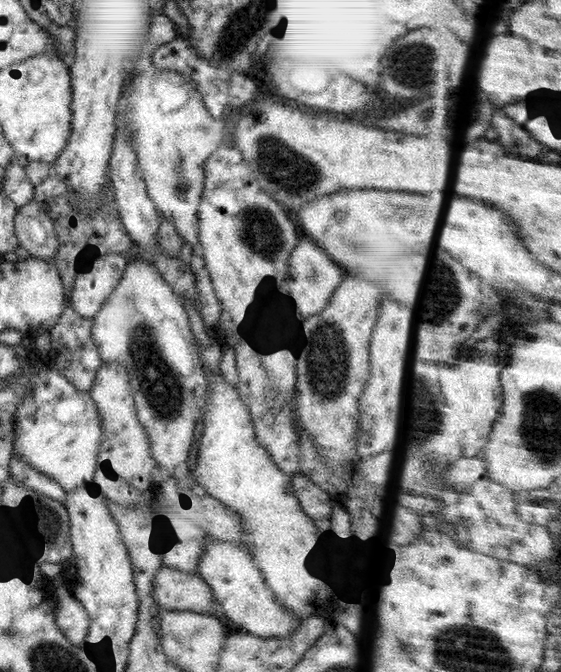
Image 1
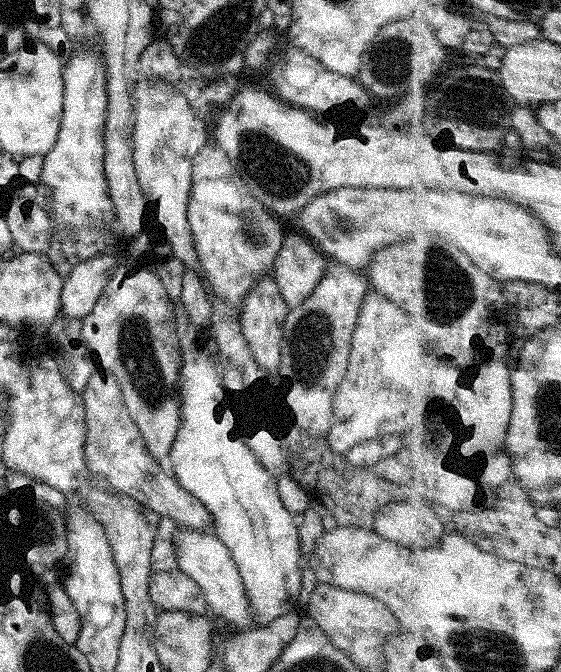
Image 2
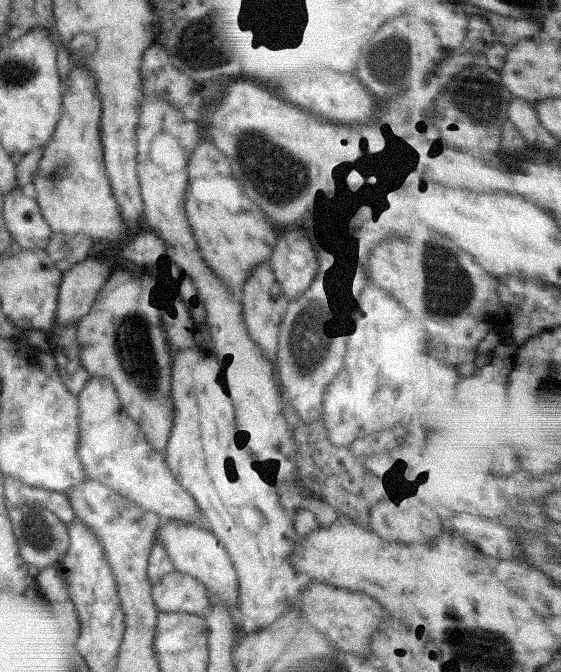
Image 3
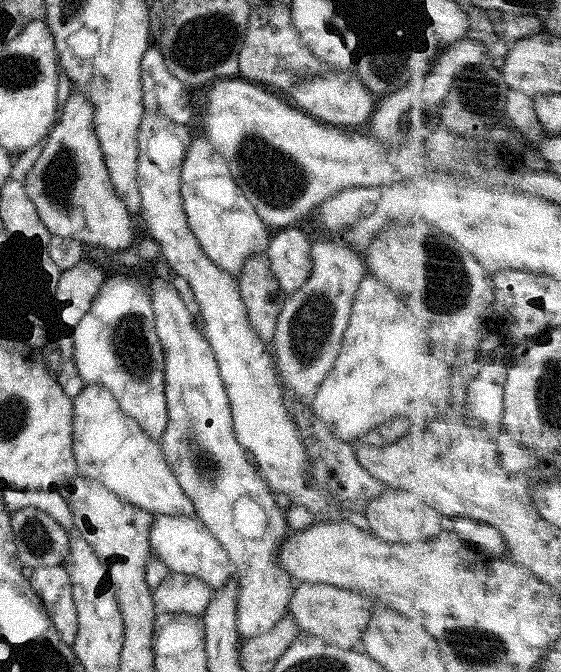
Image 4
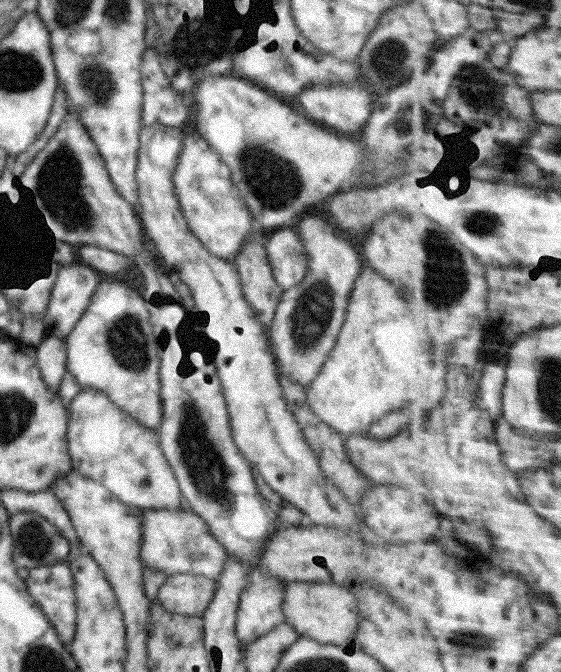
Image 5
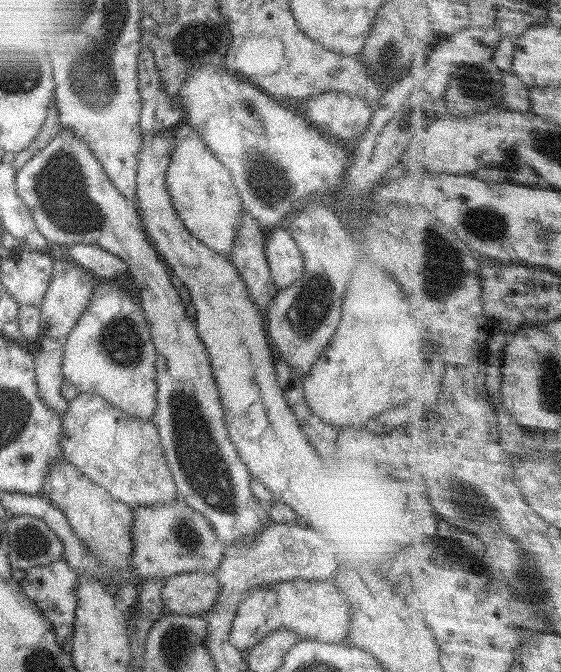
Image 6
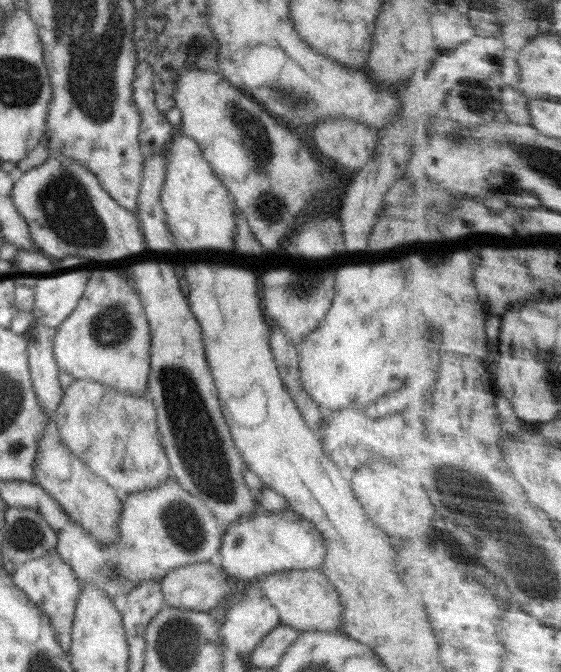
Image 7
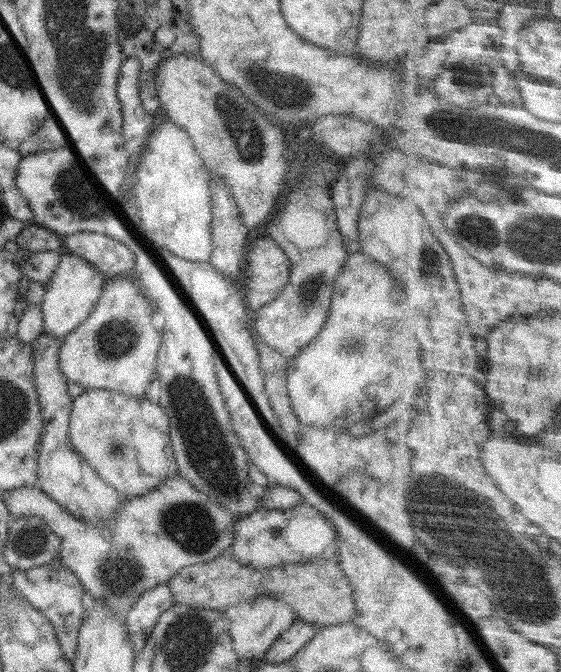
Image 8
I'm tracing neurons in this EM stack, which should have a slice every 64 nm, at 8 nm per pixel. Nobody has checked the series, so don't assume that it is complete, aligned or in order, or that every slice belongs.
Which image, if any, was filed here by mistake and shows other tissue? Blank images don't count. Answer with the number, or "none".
none

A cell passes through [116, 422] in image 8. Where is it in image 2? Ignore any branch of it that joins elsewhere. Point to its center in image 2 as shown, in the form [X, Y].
[113, 447]

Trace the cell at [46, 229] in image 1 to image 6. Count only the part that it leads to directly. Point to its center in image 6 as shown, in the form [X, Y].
[15, 217]

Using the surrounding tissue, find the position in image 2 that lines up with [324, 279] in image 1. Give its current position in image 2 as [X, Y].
[312, 276]

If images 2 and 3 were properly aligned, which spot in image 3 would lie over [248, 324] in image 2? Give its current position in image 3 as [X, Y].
[248, 324]

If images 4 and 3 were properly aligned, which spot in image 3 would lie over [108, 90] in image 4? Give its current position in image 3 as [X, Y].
[108, 90]

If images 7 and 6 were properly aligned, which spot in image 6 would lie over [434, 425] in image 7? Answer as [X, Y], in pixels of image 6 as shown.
[435, 433]

